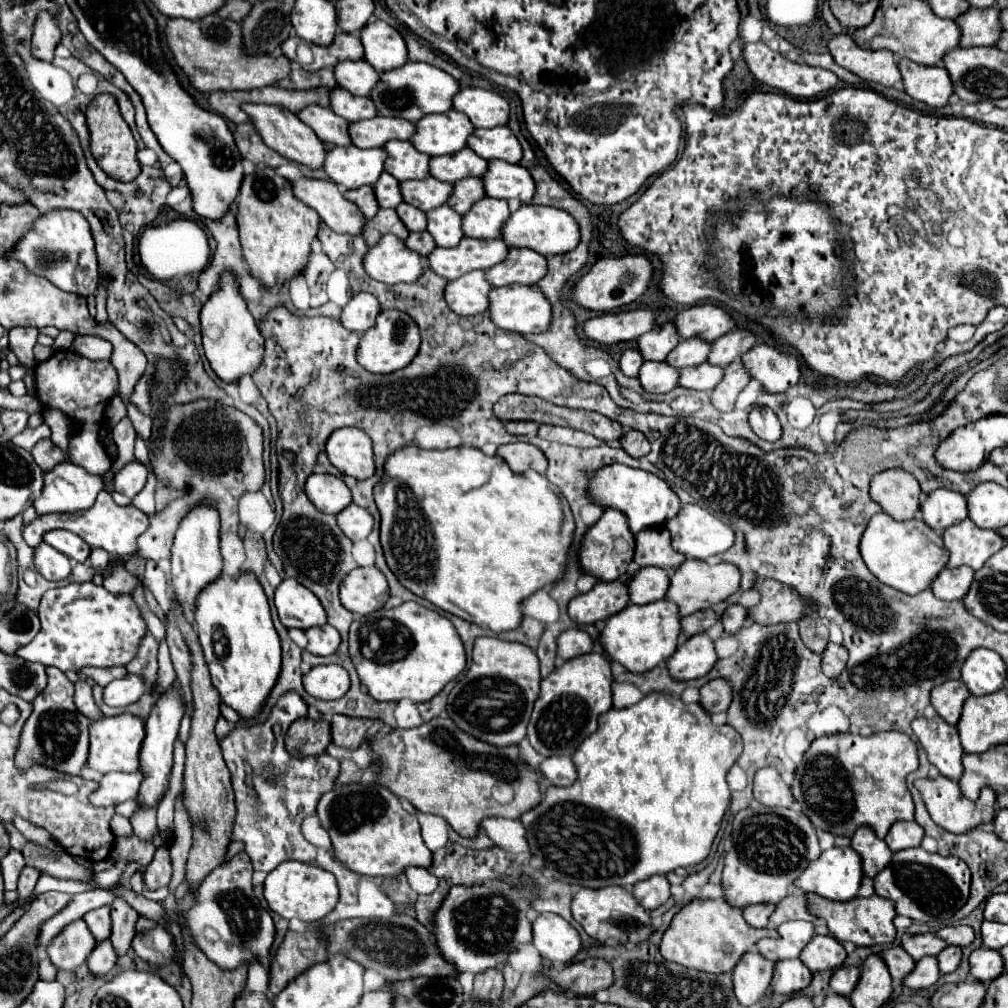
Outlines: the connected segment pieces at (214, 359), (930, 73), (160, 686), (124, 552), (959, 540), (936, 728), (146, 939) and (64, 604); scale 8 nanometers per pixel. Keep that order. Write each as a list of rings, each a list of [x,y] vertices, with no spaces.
[[[224,270],[222,280],[218,280],[218,290],[208,298],[200,312],[200,332],[204,354],[212,370],[226,382],[238,380],[242,374],[252,374],[264,356],[264,336],[260,334],[254,316],[240,294],[238,278],[234,272]]]
[[[904,58],[898,62],[898,70],[908,96],[932,108],[948,104],[948,98],[952,96],[952,82],[944,66],[920,66]]]
[[[166,638],[160,640],[159,649],[158,649],[158,676],[156,685],[154,685],[154,690],[161,694],[169,688],[170,684],[173,683],[176,679],[175,670],[170,658],[170,651],[166,643]]]
[[[100,492],[96,498],[96,504],[90,510],[76,512],[76,514],[46,514],[44,518],[36,518],[32,524],[24,528],[24,540],[30,548],[38,548],[42,544],[42,538],[48,530],[64,528],[74,530],[80,538],[84,538],[92,548],[104,548],[108,554],[126,558],[126,570],[134,574],[136,578],[144,576],[144,564],[146,560],[138,556],[138,544],[136,538],[148,530],[148,516],[140,512],[136,506],[118,506],[108,492]]]
[[[966,518],[944,532],[944,546],[950,552],[948,568],[966,564],[974,570],[980,570],[984,562],[1004,546],[1004,538],[996,530],[978,528]]]
[[[940,716],[936,718],[916,718],[912,722],[912,730],[918,742],[924,746],[928,760],[940,770],[942,776],[958,782],[962,768],[962,746],[958,738],[956,726],[946,724]]]
[[[156,926],[148,932],[136,934],[134,940],[132,940],[132,948],[136,950],[136,954],[142,960],[146,960],[150,964],[170,964],[170,962],[174,962],[172,938],[162,926]]]
[[[94,582],[68,584],[48,590],[42,596],[38,616],[42,622],[36,638],[14,652],[26,662],[40,662],[62,672],[80,670],[84,666],[126,666],[138,652],[140,638],[146,634],[146,624],[132,596],[110,594]]]

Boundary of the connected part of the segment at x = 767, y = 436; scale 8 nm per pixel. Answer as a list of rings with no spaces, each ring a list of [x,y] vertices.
[[[754,408],[750,412],[750,428],[766,442],[776,442],[782,436],[780,422],[770,408]]]

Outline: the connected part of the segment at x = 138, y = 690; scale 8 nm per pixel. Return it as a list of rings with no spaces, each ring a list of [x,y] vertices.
[[[126,674],[120,680],[110,682],[104,688],[104,700],[108,706],[130,706],[146,692],[146,684],[142,676]]]

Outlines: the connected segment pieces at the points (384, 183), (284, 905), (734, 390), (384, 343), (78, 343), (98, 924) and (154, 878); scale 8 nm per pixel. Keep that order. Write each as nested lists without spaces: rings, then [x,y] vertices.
[[[382,172],[378,182],[374,184],[374,194],[376,200],[380,204],[380,208],[396,208],[402,198],[400,198],[400,182],[396,178],[392,178],[388,172]]]
[[[286,860],[274,868],[264,880],[264,898],[268,906],[282,918],[300,918],[304,922],[320,922],[338,902],[336,878],[318,866],[310,866],[296,860]]]
[[[732,362],[730,366],[724,368],[724,376],[720,380],[720,384],[712,390],[710,402],[718,412],[730,412],[734,408],[736,396],[740,394],[740,390],[748,384],[748,376],[744,374],[744,366],[740,366],[740,362]]]
[[[382,310],[376,318],[376,324],[362,334],[356,360],[372,374],[392,374],[396,370],[406,368],[418,354],[418,348],[420,334],[416,322],[408,314],[400,314],[398,310]]]
[[[77,335],[71,346],[73,352],[91,360],[110,359],[112,349],[109,341],[94,335]]]
[[[100,906],[96,910],[90,910],[84,914],[84,920],[88,924],[88,928],[92,930],[94,938],[108,938],[112,932],[112,924],[110,924],[110,906]]]
[[[158,848],[154,860],[148,864],[144,872],[144,886],[146,890],[156,890],[160,886],[168,886],[172,878],[172,864],[168,848]]]

